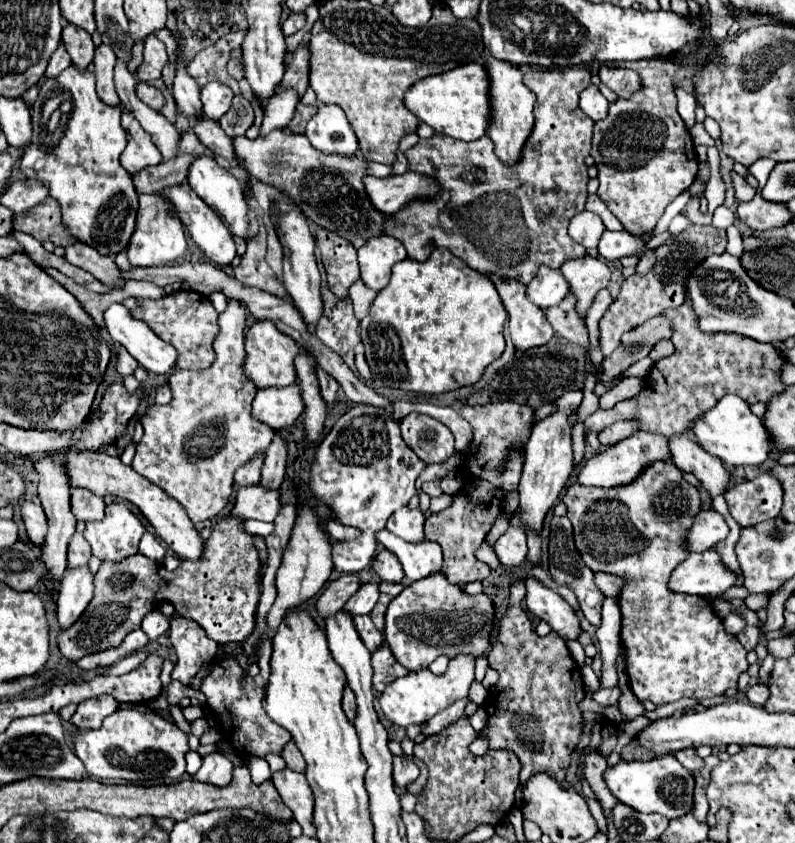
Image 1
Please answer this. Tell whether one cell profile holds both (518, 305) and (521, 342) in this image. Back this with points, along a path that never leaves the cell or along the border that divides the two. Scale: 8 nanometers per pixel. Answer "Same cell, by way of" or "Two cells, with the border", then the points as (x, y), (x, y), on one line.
Same cell, by way of (524, 334)

